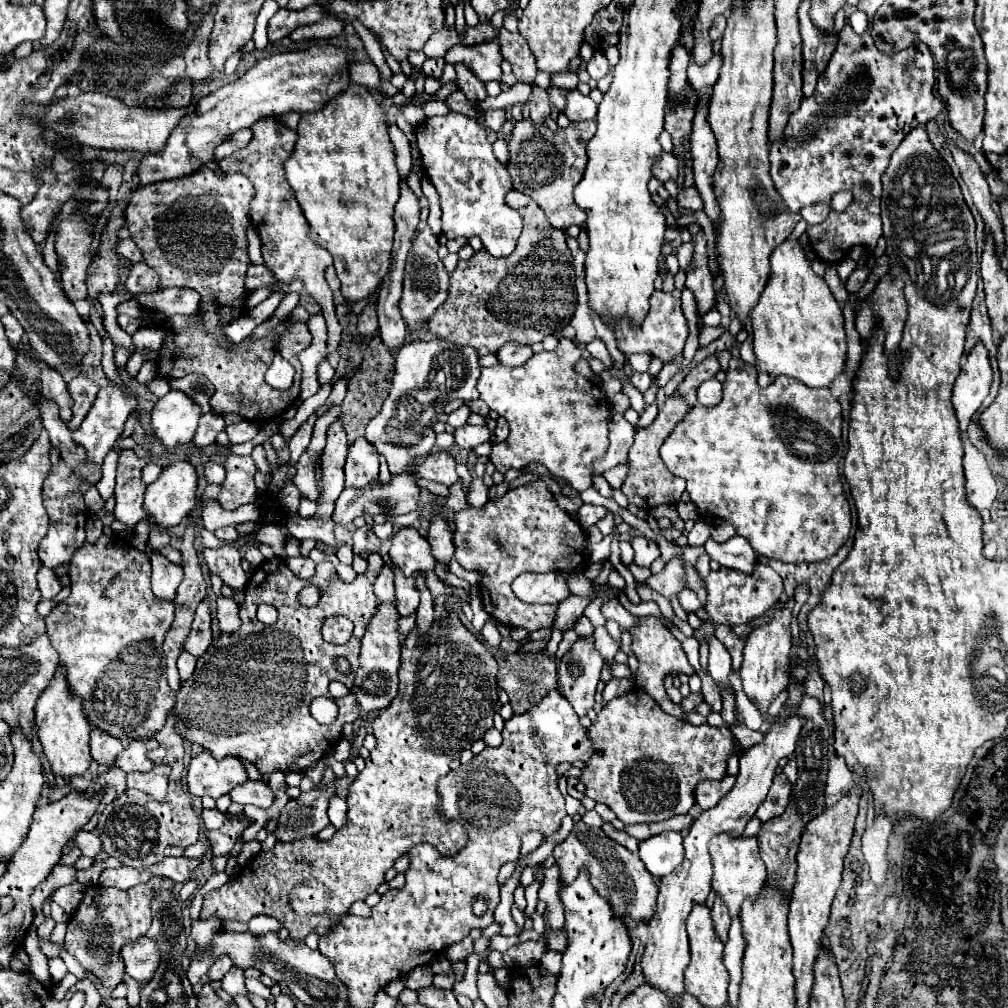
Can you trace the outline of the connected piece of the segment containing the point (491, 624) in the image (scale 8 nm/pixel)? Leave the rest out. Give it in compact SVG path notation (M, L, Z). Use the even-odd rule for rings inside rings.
M489 618L485 623L481 634L486 642L492 647L499 647L501 642L501 635L497 629L497 624L494 619Z

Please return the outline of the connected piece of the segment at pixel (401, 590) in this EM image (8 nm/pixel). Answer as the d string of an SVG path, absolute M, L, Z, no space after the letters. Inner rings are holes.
M394 568L394 584L396 584L396 606L398 606L400 616L408 616L416 612L418 602L420 602L416 576L404 576L398 568Z

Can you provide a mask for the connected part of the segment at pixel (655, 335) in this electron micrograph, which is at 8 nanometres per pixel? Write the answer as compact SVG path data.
M672 290L672 292L654 292L650 296L650 312L644 318L644 324L640 324L640 328L632 328L632 324L628 324L628 320L620 320L620 324L616 324L614 336L618 342L618 350L624 352L626 356L630 354L650 354L652 358L662 360L662 364L674 362L676 356L682 354L684 342L688 338L688 320L680 308L680 290Z

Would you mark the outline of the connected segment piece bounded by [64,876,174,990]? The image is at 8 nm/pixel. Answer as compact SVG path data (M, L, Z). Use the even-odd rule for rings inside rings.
M154 876L148 882L134 886L130 890L102 888L102 886L86 888L82 904L68 922L68 932L64 942L66 950L82 964L84 970L100 978L104 988L114 990L118 984L122 984L122 976L124 976L124 970L120 970L122 968L120 948L130 940L136 940L148 932L152 922L150 900L154 892L161 889L171 890L173 887L174 882L169 878ZM96 966L100 970L96 970Z

